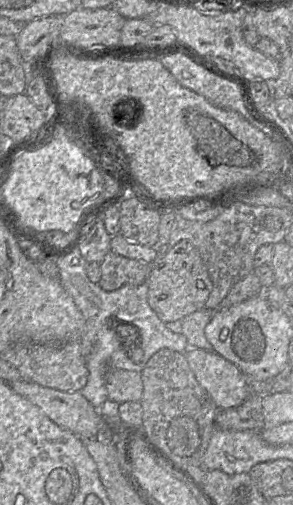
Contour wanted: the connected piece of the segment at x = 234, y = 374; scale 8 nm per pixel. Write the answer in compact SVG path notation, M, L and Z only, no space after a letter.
M189 348L185 357L198 383L219 410L237 407L250 397L247 377L221 355L214 351Z

